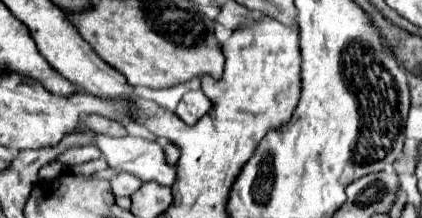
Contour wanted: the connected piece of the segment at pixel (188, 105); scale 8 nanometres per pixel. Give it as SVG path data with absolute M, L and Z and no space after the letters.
M197 90L197 92L187 92L181 98L175 112L185 124L195 124L199 118L203 118L209 112L209 106L213 106L209 98L203 94L203 90Z

